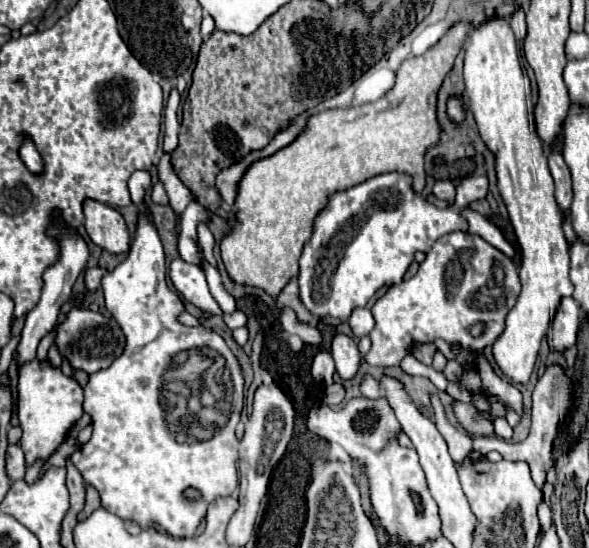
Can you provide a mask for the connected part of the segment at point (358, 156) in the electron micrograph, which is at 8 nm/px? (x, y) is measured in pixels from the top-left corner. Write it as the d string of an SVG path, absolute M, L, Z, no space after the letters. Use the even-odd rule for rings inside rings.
M455 24L435 48L401 64L401 68L397 70L395 86L383 98L369 104L361 104L357 108L335 108L311 116L307 130L293 144L279 150L271 158L255 162L247 170L239 184L237 202L233 206L233 230L221 242L223 264L235 282L263 288L273 298L277 298L283 286L299 272L301 248L311 236L313 218L319 214L319 210L327 206L329 194L337 190L347 190L385 172L411 174L415 190L421 192L425 188L425 152L441 138L441 128L437 122L437 94L443 84L443 78L451 72L453 62L465 40L469 38L471 30L473 24Z

